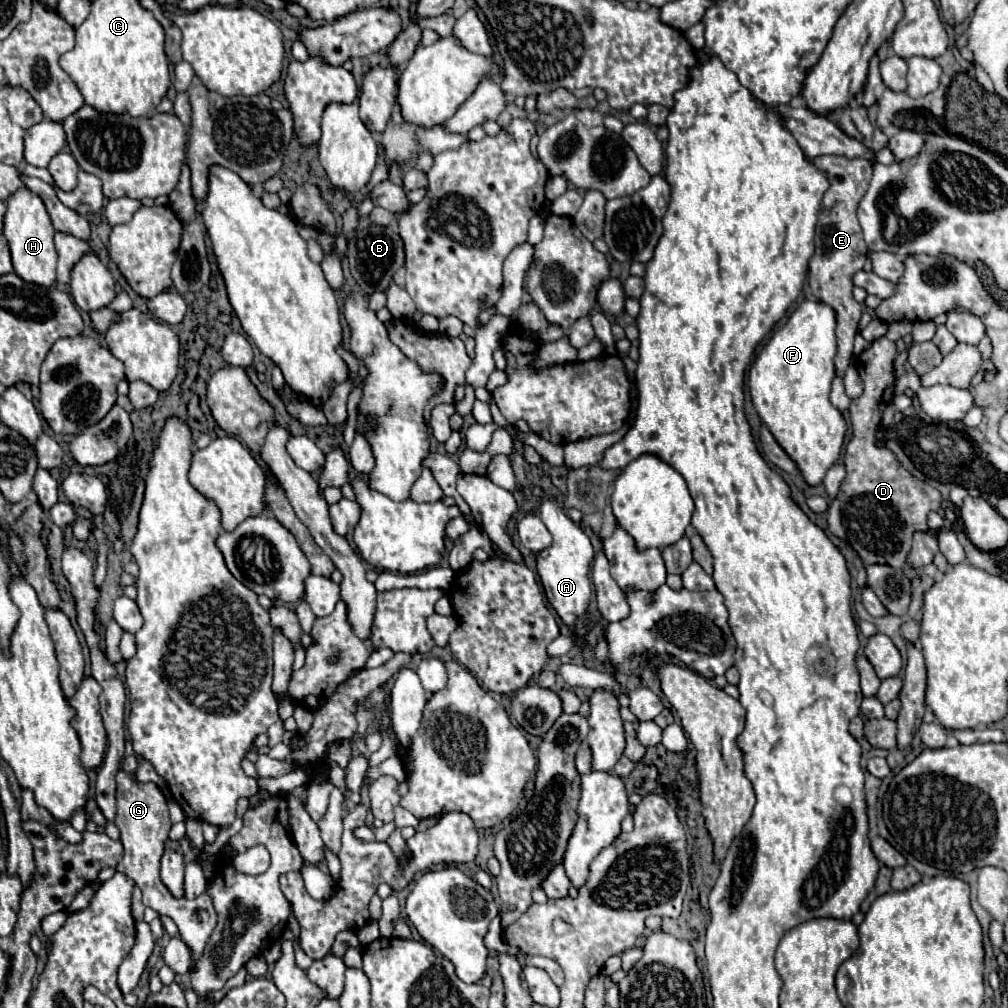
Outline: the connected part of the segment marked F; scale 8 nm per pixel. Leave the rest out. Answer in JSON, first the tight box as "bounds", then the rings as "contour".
{"bounds":[750,301,846,485],"contour":[[[804,301],[790,315],[786,325],[778,329],[770,343],[760,351],[750,369],[750,395],[758,411],[758,417],[772,431],[780,447],[796,461],[802,477],[808,485],[820,485],[826,471],[838,461],[844,443],[846,421],[842,413],[830,403],[830,385],[834,379],[834,355],[836,355],[836,313],[832,307],[820,301]]]}

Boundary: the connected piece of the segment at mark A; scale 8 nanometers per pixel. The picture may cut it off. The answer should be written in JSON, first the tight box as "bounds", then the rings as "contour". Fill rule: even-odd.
{"bounds":[536,499,594,627],"contour":[[[546,499],[540,507],[540,517],[544,521],[544,525],[548,527],[550,535],[552,535],[552,545],[548,549],[544,549],[542,553],[536,555],[538,561],[538,575],[546,593],[548,603],[556,609],[556,613],[560,615],[560,619],[568,625],[574,627],[576,621],[586,615],[590,597],[592,597],[592,583],[590,583],[590,563],[594,559],[594,551],[592,551],[592,543],[590,539],[584,535],[584,531],[570,519],[566,517],[566,513],[562,511],[562,507],[552,501]]]}

